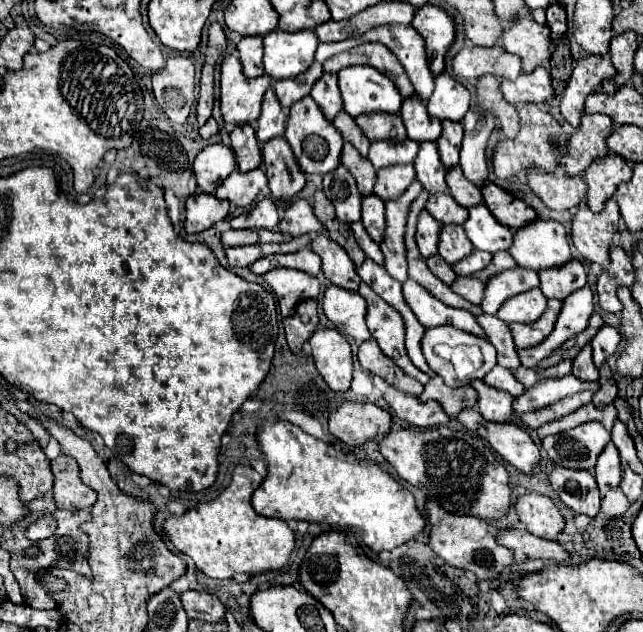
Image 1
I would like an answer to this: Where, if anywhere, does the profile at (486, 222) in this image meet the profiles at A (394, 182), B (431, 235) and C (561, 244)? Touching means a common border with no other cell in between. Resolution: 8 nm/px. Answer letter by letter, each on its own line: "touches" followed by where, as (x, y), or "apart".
A: apart
B: apart
C: touches (512, 241)

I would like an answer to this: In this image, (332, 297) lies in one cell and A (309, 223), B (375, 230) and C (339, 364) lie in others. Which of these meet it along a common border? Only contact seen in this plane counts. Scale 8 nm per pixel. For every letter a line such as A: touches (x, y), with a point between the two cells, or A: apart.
A: apart
B: apart
C: touches (339, 331)

